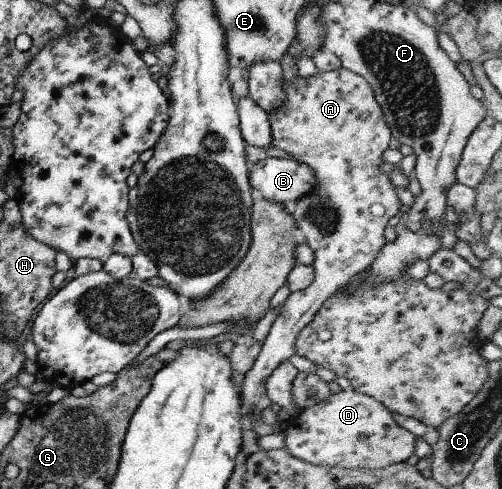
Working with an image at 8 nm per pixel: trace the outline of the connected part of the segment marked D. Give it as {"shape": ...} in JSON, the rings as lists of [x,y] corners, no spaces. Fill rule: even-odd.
{"shape":[[[350,388],[338,391],[289,418],[284,428],[284,449],[316,466],[378,470],[404,462],[414,454],[416,436],[396,423],[380,402]]]}

